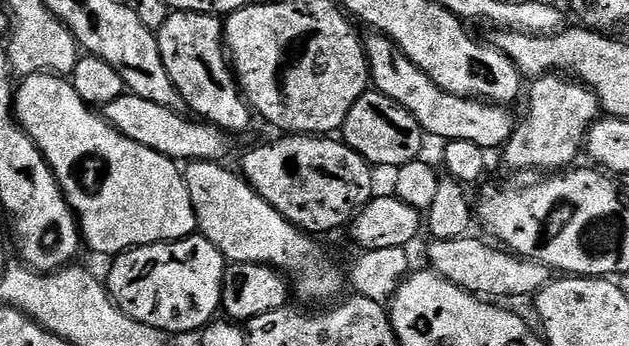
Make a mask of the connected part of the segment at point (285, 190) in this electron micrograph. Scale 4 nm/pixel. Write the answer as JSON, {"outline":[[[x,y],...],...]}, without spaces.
{"outline":[[[280,135],[277,141],[269,145],[256,145],[244,157],[242,176],[249,187],[257,193],[270,207],[274,207],[296,228],[309,235],[321,235],[331,229],[351,226],[352,220],[361,209],[365,209],[374,196],[372,190],[373,166],[358,155],[343,140],[333,139],[328,135]]]}

